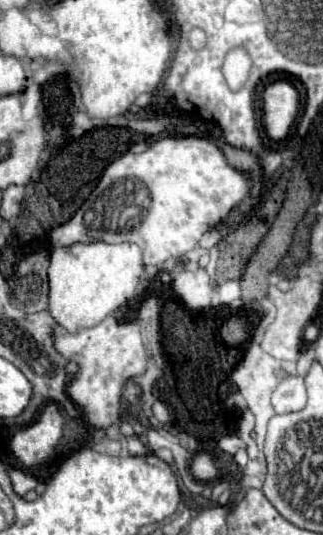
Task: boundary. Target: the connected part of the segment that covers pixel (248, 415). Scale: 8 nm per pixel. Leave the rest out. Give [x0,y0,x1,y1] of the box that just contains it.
[237,410,259,458]

